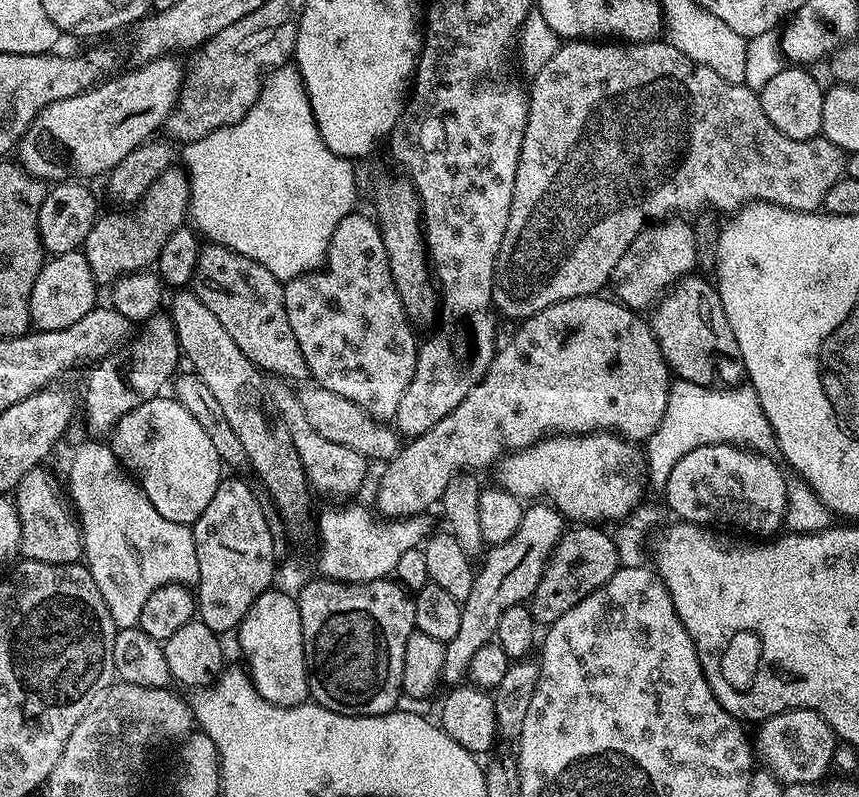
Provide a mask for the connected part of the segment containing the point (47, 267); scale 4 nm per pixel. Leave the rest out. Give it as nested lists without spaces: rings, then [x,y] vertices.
[[[83,251],[67,252],[45,259],[30,290],[31,327],[37,332],[49,332],[74,326],[74,322],[80,321],[85,314],[90,314],[92,308],[97,307],[96,291],[98,285]]]

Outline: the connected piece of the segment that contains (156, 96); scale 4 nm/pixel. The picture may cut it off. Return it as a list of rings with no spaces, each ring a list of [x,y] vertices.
[[[165,54],[149,64],[140,64],[129,72],[113,75],[111,78],[101,80],[95,88],[86,90],[74,98],[62,98],[58,102],[50,102],[50,106],[43,108],[34,118],[24,137],[18,145],[18,162],[22,167],[40,180],[52,182],[61,175],[60,164],[56,161],[56,144],[64,148],[66,155],[72,159],[72,164],[78,171],[86,176],[100,176],[111,172],[130,150],[134,150],[139,144],[145,144],[157,135],[156,132],[168,123],[169,114],[176,109],[180,99],[180,87],[184,85],[186,75],[185,65],[179,64],[177,57]]]

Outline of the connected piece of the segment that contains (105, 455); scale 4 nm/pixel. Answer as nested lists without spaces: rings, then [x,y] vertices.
[[[88,438],[85,444],[76,448],[72,456],[72,496],[75,515],[82,529],[84,538],[84,555],[86,566],[108,603],[110,618],[117,629],[134,628],[140,622],[140,607],[158,590],[158,586],[167,584],[195,585],[199,581],[198,550],[194,546],[194,534],[191,527],[178,522],[170,522],[170,518],[162,518],[158,510],[154,510],[154,502],[146,498],[143,488],[126,471],[120,459],[112,453],[107,443],[96,438]]]

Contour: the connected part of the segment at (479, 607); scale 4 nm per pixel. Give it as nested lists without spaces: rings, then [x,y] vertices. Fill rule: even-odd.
[[[532,502],[525,507],[522,522],[518,522],[518,530],[514,530],[514,538],[493,544],[483,553],[484,565],[481,568],[479,565],[474,586],[470,586],[470,598],[466,598],[460,606],[462,618],[458,631],[444,645],[446,662],[442,666],[442,681],[445,685],[455,686],[467,677],[474,654],[482,646],[495,641],[498,622],[505,610],[531,601],[548,559],[565,531],[566,521],[558,509],[547,502]]]

